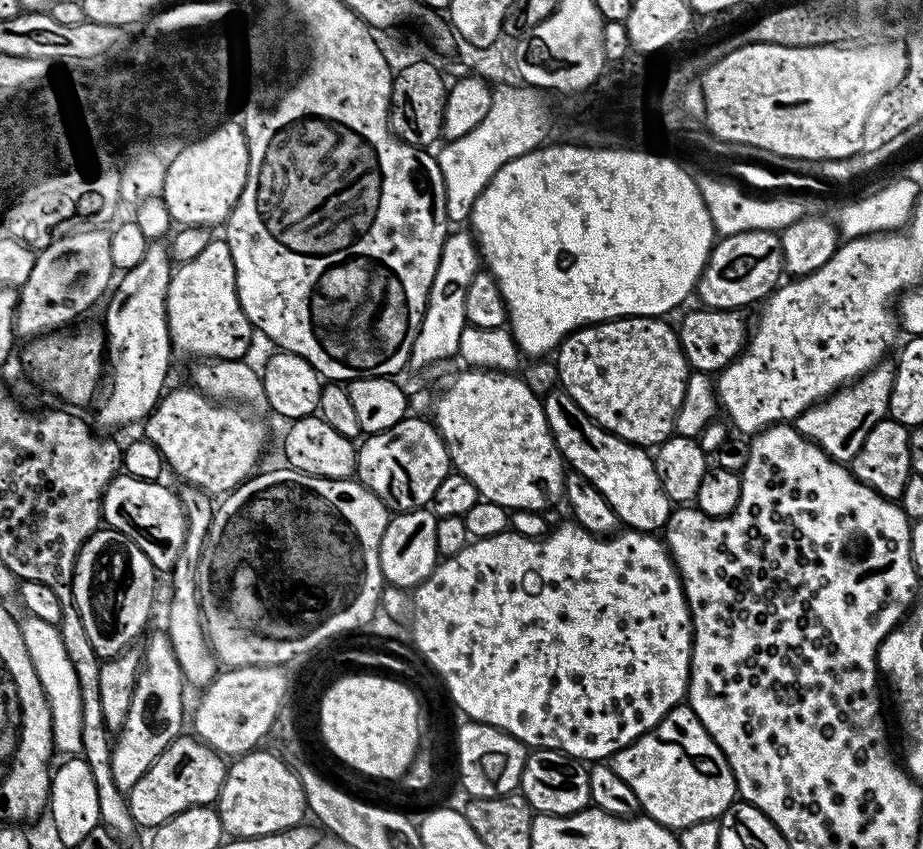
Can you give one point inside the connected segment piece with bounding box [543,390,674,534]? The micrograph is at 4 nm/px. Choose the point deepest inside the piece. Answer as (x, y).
(628, 479)

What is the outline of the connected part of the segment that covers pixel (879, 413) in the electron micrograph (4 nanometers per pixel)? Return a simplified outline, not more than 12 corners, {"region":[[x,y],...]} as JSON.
{"region":[[895,363],[797,416],[831,460],[852,461],[889,413]]}

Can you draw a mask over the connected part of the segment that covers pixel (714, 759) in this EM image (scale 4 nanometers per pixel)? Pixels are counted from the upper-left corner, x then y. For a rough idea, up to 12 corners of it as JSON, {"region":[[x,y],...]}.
{"region":[[671,708],[614,757],[649,818],[723,817],[734,774],[698,714]]}

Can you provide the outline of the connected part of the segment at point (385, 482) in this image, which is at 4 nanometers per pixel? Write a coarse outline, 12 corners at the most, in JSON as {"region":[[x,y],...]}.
{"region":[[431,421],[365,435],[355,479],[396,512],[428,508],[450,471]]}

